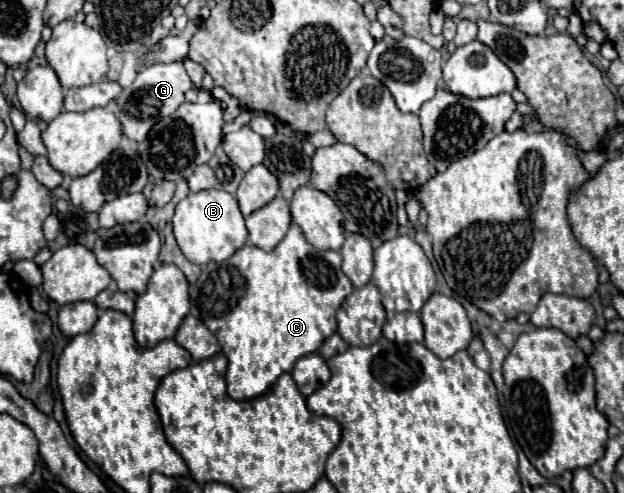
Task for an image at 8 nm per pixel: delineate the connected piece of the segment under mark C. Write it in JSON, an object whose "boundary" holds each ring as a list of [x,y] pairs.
{"boundary":[[[291,223],[289,231],[273,251],[245,245],[231,259],[205,265],[197,283],[189,287],[189,299],[191,315],[201,319],[217,335],[217,341],[229,359],[225,375],[227,393],[237,401],[247,401],[267,393],[281,373],[293,369],[299,357],[315,353],[321,343],[337,331],[335,311],[351,291],[353,283],[341,271],[339,251],[315,249],[303,237],[301,227]]]}

